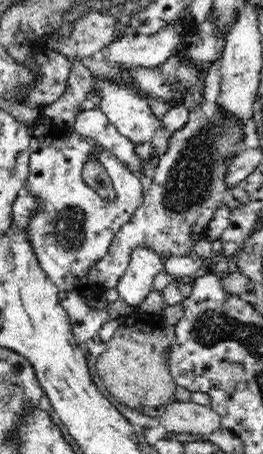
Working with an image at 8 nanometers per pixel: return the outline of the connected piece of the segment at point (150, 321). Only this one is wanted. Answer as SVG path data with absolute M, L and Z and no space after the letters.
M141 307L134 308L134 311L121 320L119 330L115 332L112 340L109 340L105 352L96 359L96 369L103 378L104 385L114 397L130 408L161 407L173 402L175 390L177 390L176 380L173 378L170 366L170 351L176 343L176 333L174 326L164 320L163 311L159 313L147 313Z

